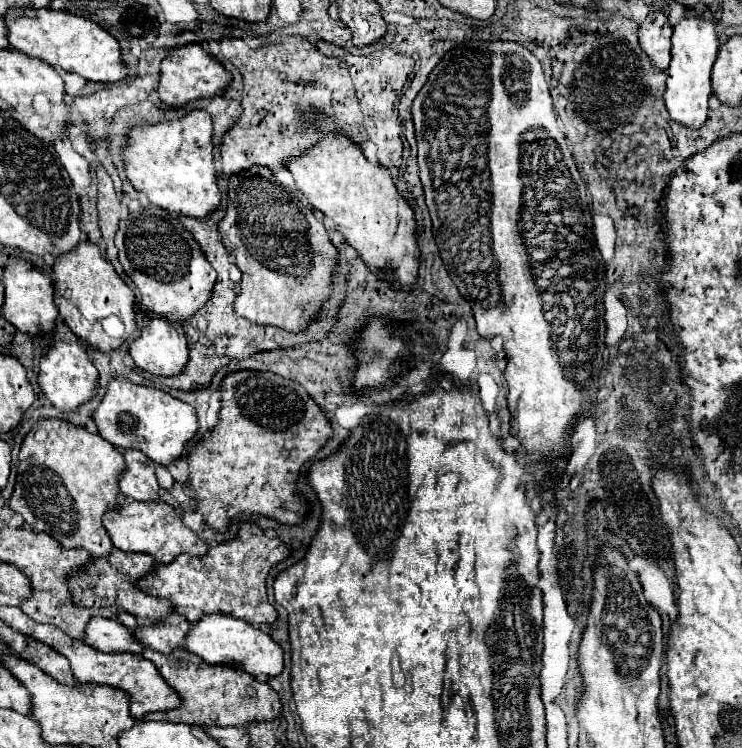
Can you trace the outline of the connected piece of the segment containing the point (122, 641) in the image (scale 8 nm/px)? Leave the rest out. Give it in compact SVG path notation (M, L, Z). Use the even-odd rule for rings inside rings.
M95 617L91 623L87 623L87 631L83 631L83 643L89 647L95 647L97 651L109 653L109 651L131 651L141 655L141 645L133 639L131 631L121 625L115 619Z

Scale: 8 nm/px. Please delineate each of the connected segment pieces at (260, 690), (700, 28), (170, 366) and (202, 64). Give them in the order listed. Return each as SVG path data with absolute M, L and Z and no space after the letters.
M147 651L147 659L153 661L161 677L181 699L181 707L163 711L157 715L161 721L171 723L189 723L189 725L235 725L243 727L253 719L275 719L281 711L281 701L277 693L263 681L257 681L253 675L247 675L241 669L225 665L203 663L197 655L189 651L173 651L169 655L159 651Z
M685 15L673 27L673 49L671 49L671 65L667 69L667 91L665 91L665 107L673 121L685 127L701 127L707 119L707 101L711 95L711 67L719 51L717 37L717 21L705 19L697 15Z
M153 317L143 327L139 339L129 345L135 365L153 375L179 375L187 363L187 341L167 319Z
M187 43L183 47L171 49L167 57L161 61L157 95L167 107L179 107L193 99L207 99L219 95L229 81L229 71L225 71L225 67L213 55L209 55L199 43Z

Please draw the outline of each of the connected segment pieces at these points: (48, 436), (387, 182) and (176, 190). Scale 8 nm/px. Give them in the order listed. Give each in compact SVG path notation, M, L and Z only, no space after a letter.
M41 419L33 425L33 429L25 435L21 451L19 451L19 467L15 489L9 499L9 507L15 513L21 513L25 525L33 531L43 531L55 537L65 549L81 547L93 555L109 555L113 543L101 523L103 513L107 507L117 503L117 475L123 471L123 455L117 447L107 443L97 433L87 431L85 427L77 427L63 419Z
M337 131L323 135L321 141L303 155L289 157L285 165L309 205L335 223L335 229L357 249L371 271L391 265L393 277L401 285L409 285L417 279L419 263L413 211L397 193L387 167L367 161L361 147Z
M193 109L171 121L131 127L121 149L127 179L135 189L145 191L153 205L159 205L169 213L205 221L205 217L215 211L221 201L217 171L213 165L211 129L211 115L205 109Z

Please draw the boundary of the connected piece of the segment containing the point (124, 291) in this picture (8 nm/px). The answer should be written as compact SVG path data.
M81 241L75 251L55 257L53 285L55 305L65 325L99 351L119 347L135 331L135 295L95 243Z

